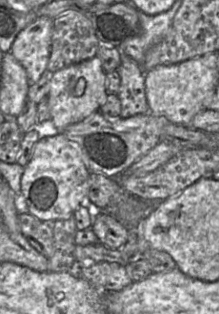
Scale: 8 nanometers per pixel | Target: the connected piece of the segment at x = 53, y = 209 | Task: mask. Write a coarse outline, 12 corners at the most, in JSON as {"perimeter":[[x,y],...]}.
{"perimeter":[[63,134],[39,139],[21,177],[26,212],[73,216],[90,171]]}

